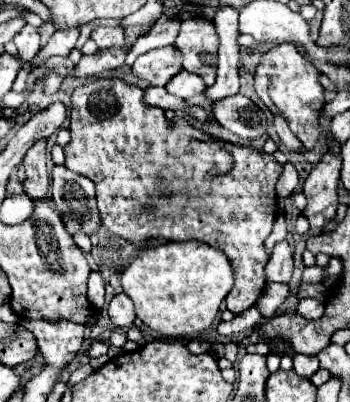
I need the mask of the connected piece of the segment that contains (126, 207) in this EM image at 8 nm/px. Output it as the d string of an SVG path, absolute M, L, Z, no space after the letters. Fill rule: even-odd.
M98 79L84 83L72 93L70 109L70 133L72 139L64 147L66 167L80 173L96 184L97 205L100 211L100 225L110 233L136 243L148 239L166 239L166 241L204 241L222 249L232 261L236 281L232 291L226 297L226 305L232 313L242 313L256 305L258 297L266 287L264 267L268 263L266 237L272 233L276 221L276 181L282 173L282 165L274 161L272 155L266 155L254 147L240 147L226 143L226 149L234 157L234 167L228 175L208 177L208 163L196 159L188 151L192 139L204 137L188 117L174 117L172 123L166 119L164 111L158 107L148 107L142 101L144 89L128 85L120 79Z

